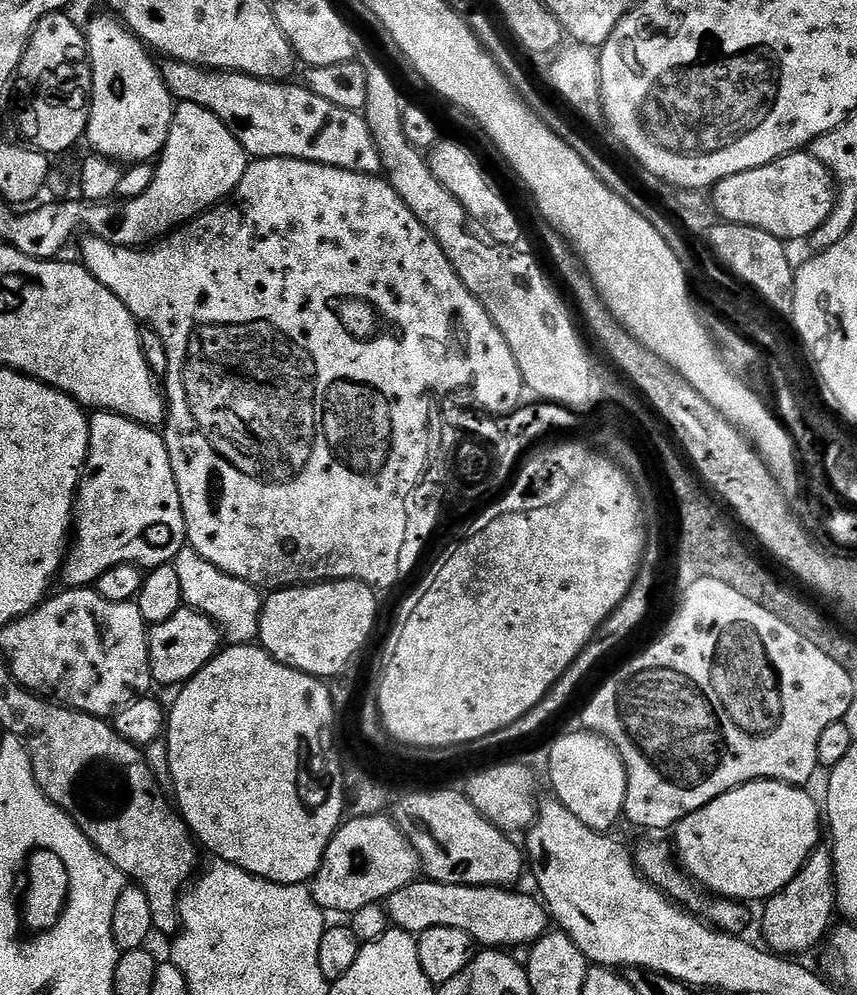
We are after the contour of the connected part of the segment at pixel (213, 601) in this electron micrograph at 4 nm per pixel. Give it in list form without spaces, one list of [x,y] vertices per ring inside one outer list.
[[[191,546],[184,547],[176,555],[174,563],[178,570],[178,582],[182,585],[182,598],[185,605],[215,620],[220,625],[223,639],[229,645],[251,644],[259,637],[261,589],[242,578],[234,578],[218,570],[218,566],[203,560]]]

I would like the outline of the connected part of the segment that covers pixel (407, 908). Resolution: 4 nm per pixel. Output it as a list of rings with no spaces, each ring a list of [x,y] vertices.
[[[417,878],[388,896],[388,919],[404,932],[419,934],[438,926],[450,926],[465,932],[481,949],[516,950],[512,948],[519,944],[535,944],[550,928],[547,907],[535,895],[516,891],[520,890],[486,884],[439,884],[436,880]]]

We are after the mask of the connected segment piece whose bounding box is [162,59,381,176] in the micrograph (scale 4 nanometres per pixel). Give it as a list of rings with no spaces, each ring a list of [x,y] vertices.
[[[170,59],[163,61],[162,71],[173,101],[194,102],[210,110],[238,138],[249,157],[294,158],[367,176],[381,171],[378,148],[363,115],[318,98],[303,83],[259,80],[242,72],[218,72]]]

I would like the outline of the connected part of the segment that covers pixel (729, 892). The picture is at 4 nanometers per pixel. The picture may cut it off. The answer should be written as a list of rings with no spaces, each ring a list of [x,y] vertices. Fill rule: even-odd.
[[[751,780],[748,784],[714,798],[676,825],[675,859],[697,885],[713,897],[741,902],[768,901],[788,885],[798,870],[802,870],[806,858],[821,841],[821,805],[819,808],[812,801],[811,794],[804,791],[808,790],[795,784],[783,784],[780,780]]]

